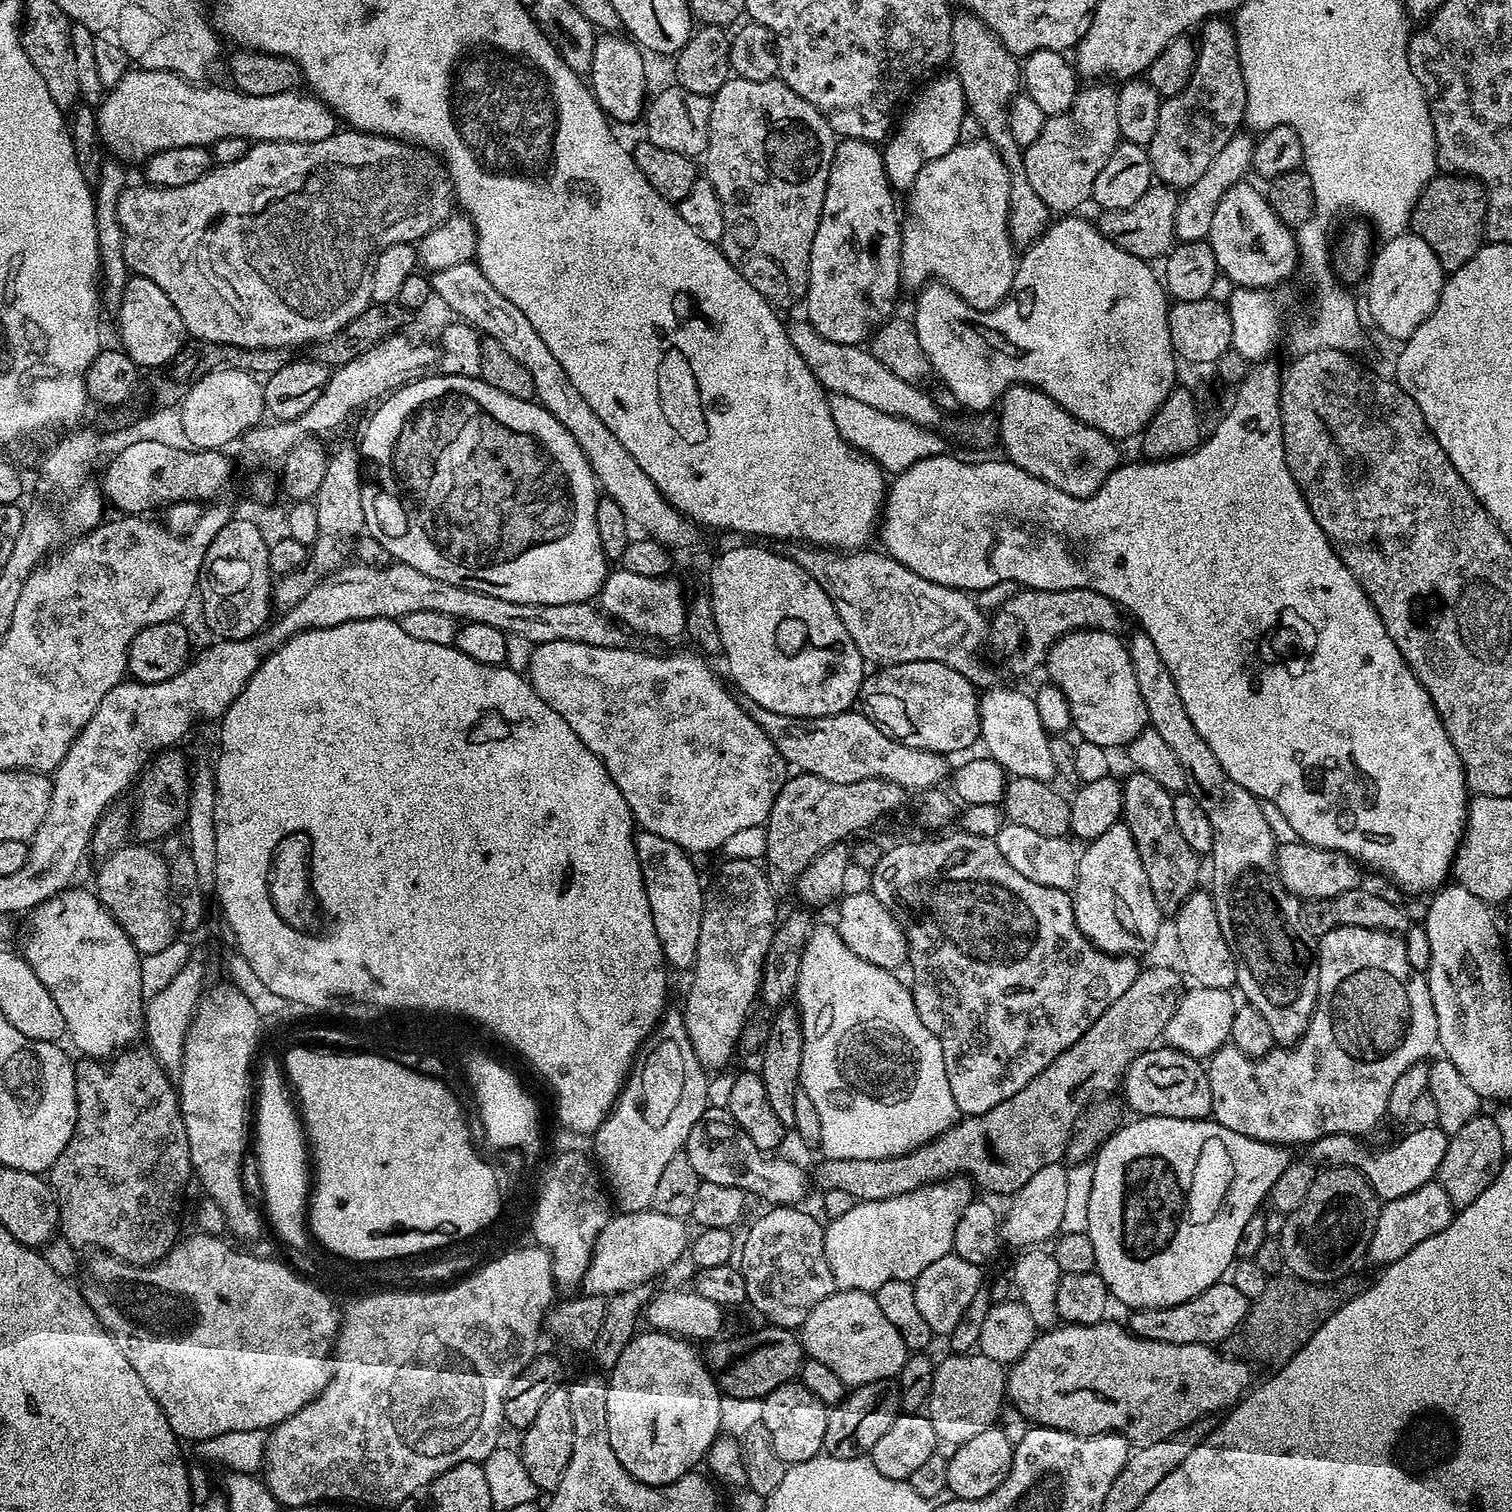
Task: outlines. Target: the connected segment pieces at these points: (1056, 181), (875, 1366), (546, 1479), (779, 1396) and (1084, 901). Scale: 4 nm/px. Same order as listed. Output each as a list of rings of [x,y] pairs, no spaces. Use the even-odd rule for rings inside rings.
[[[1092,82],[1089,88],[1081,87],[1073,104],[1065,112],[1049,115],[1038,138],[1023,149],[1024,173],[1034,186],[1034,194],[1046,202],[1049,213],[1072,214],[1091,201],[1094,178],[1102,166],[1110,162],[1116,145],[1121,143],[1118,124],[1117,89],[1108,82]]]
[[[857,1288],[832,1290],[824,1295],[822,1302],[810,1310],[806,1322],[798,1329],[800,1343],[809,1357],[822,1366],[830,1366],[845,1386],[859,1386],[899,1377],[910,1350],[902,1342],[902,1334],[878,1310],[875,1295],[859,1292]]]
[[[558,1386],[546,1394],[534,1422],[523,1429],[521,1436],[524,1437],[520,1440],[518,1451],[526,1466],[526,1474],[530,1474],[534,1486],[541,1493],[555,1492],[574,1450],[574,1414],[570,1414],[570,1391],[567,1387]]]
[[[799,1382],[778,1386],[763,1400],[759,1401],[759,1423],[770,1430],[770,1438],[774,1442],[774,1450],[778,1450],[778,1458],[782,1458],[785,1466],[806,1462],[810,1458],[821,1455],[826,1438],[826,1422],[829,1405],[823,1404],[810,1390],[806,1390]]]
[[[1124,823],[1110,826],[1106,834],[1094,838],[1079,853],[1080,865],[1076,887],[1071,893],[1072,909],[1078,928],[1088,941],[1114,956],[1139,957],[1156,940],[1162,913],[1154,902],[1150,878],[1142,866],[1138,846]]]

